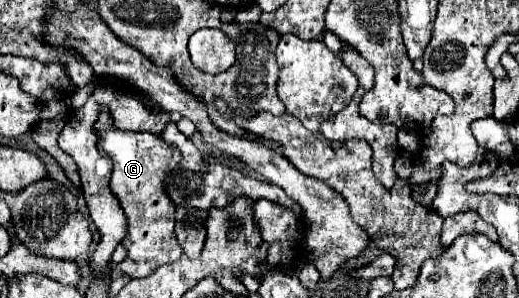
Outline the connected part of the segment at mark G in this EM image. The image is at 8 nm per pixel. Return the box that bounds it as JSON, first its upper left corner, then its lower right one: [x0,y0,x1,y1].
[97,109,183,279]

